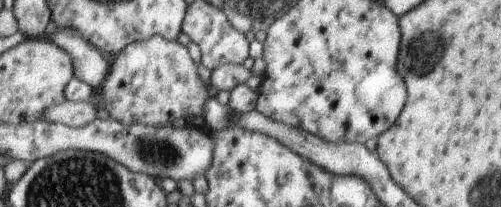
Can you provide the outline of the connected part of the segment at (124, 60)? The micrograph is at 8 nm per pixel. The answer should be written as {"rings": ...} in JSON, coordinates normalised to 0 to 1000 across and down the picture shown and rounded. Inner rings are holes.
{"rings":[[[321,169],[253,217],[236,266],[220,280],[220,333],[200,449],[220,565],[248,604],[291,599],[293,609],[341,604],[351,575],[401,560],[403,512],[417,473],[411,411],[391,348],[393,314],[379,280],[375,232],[353,193],[333,193]]]}

